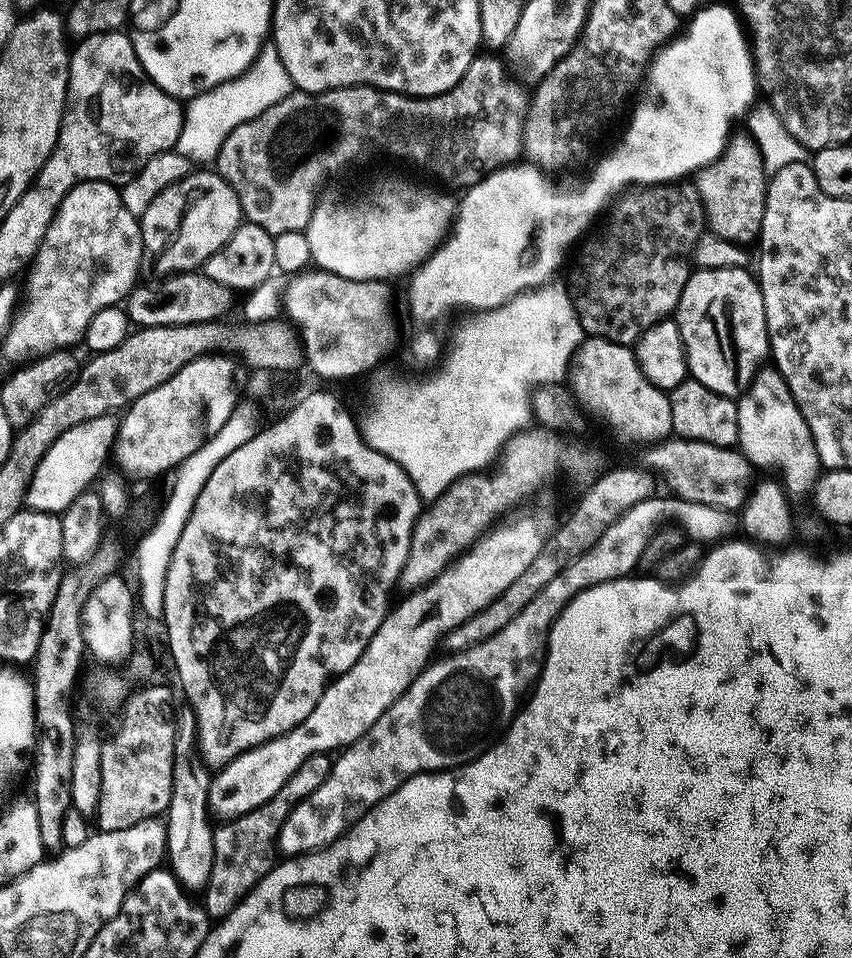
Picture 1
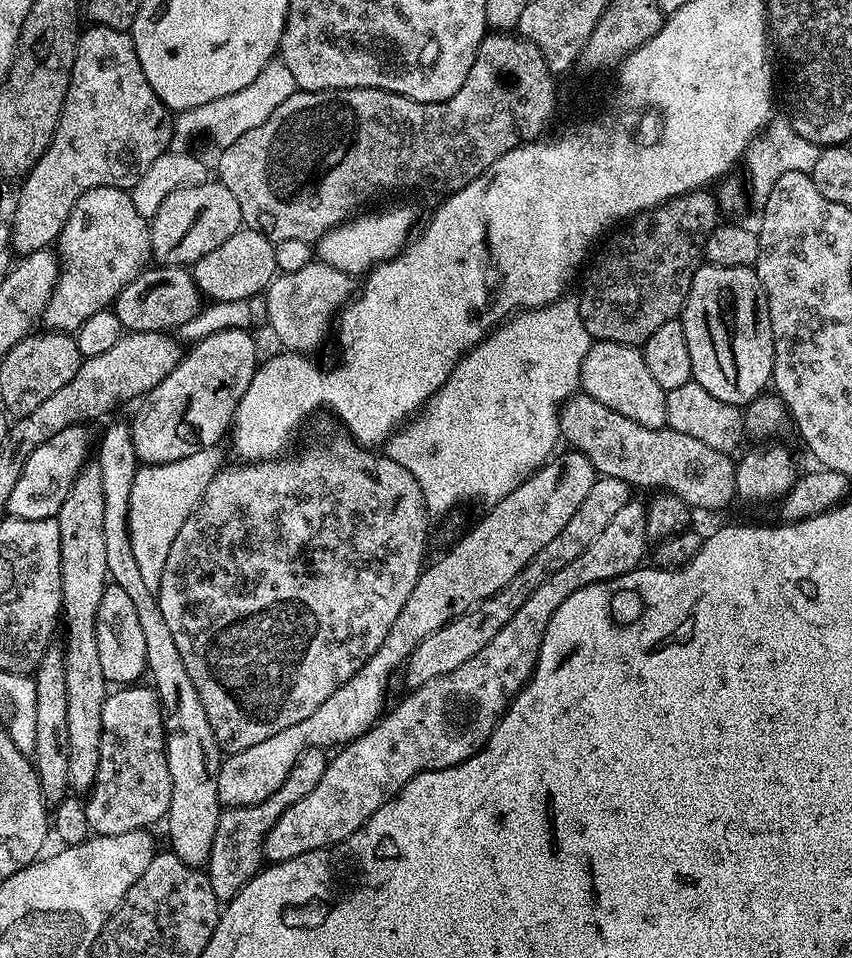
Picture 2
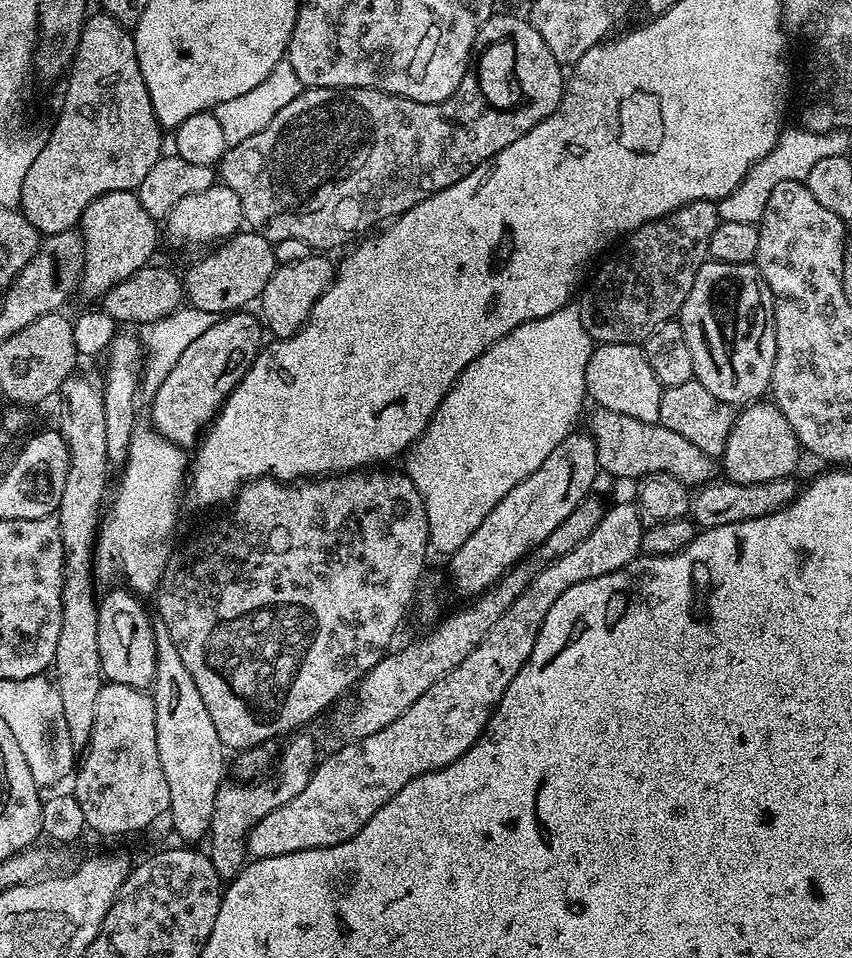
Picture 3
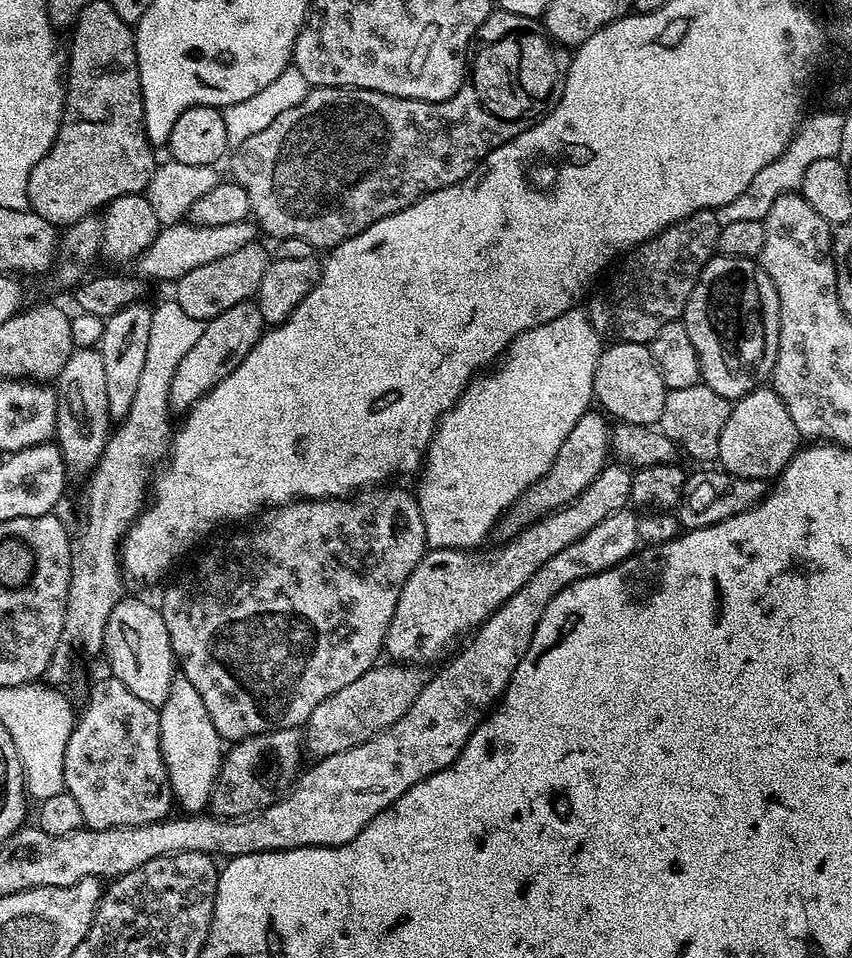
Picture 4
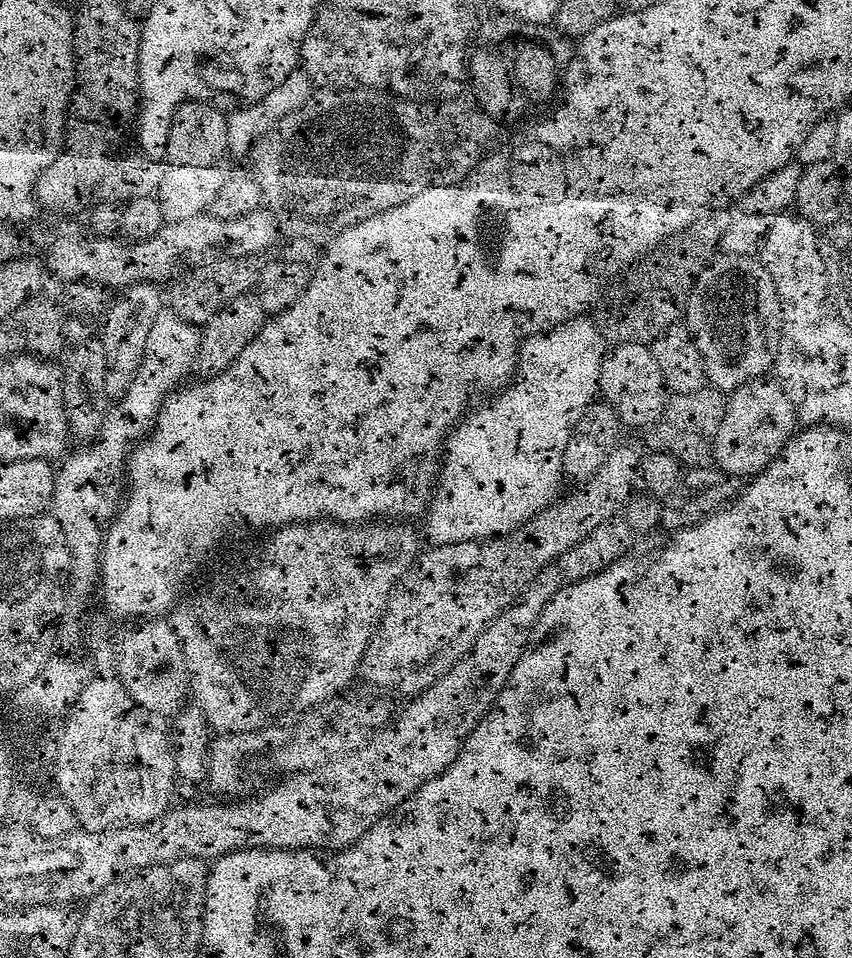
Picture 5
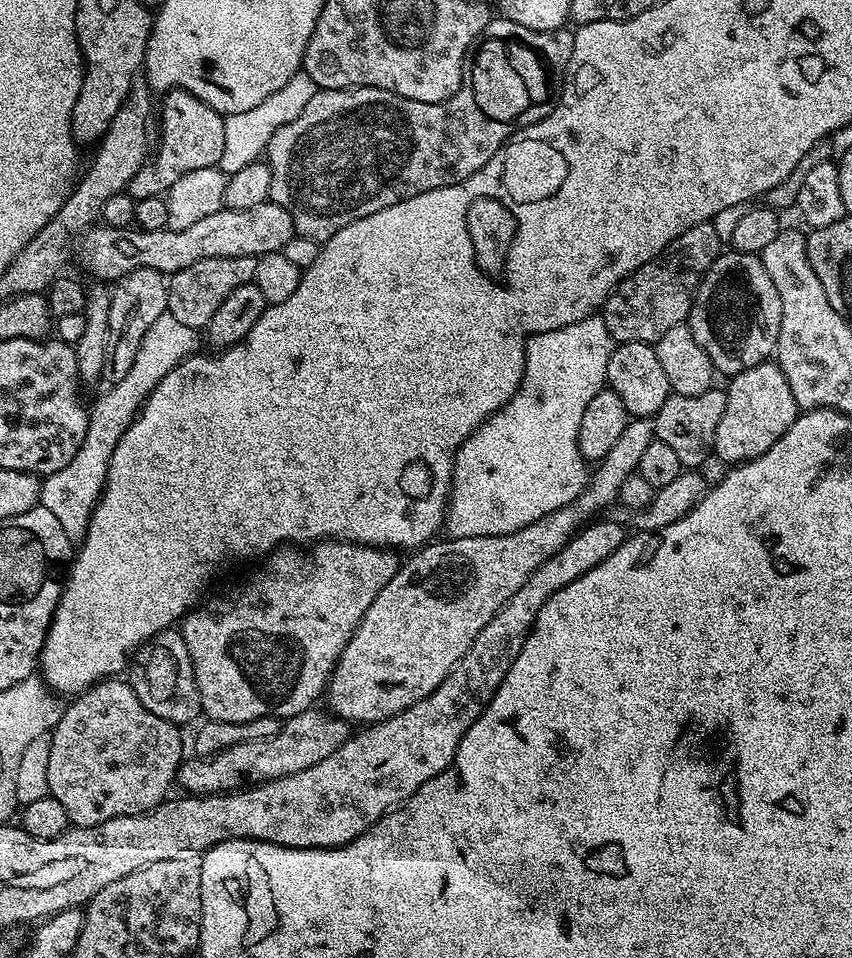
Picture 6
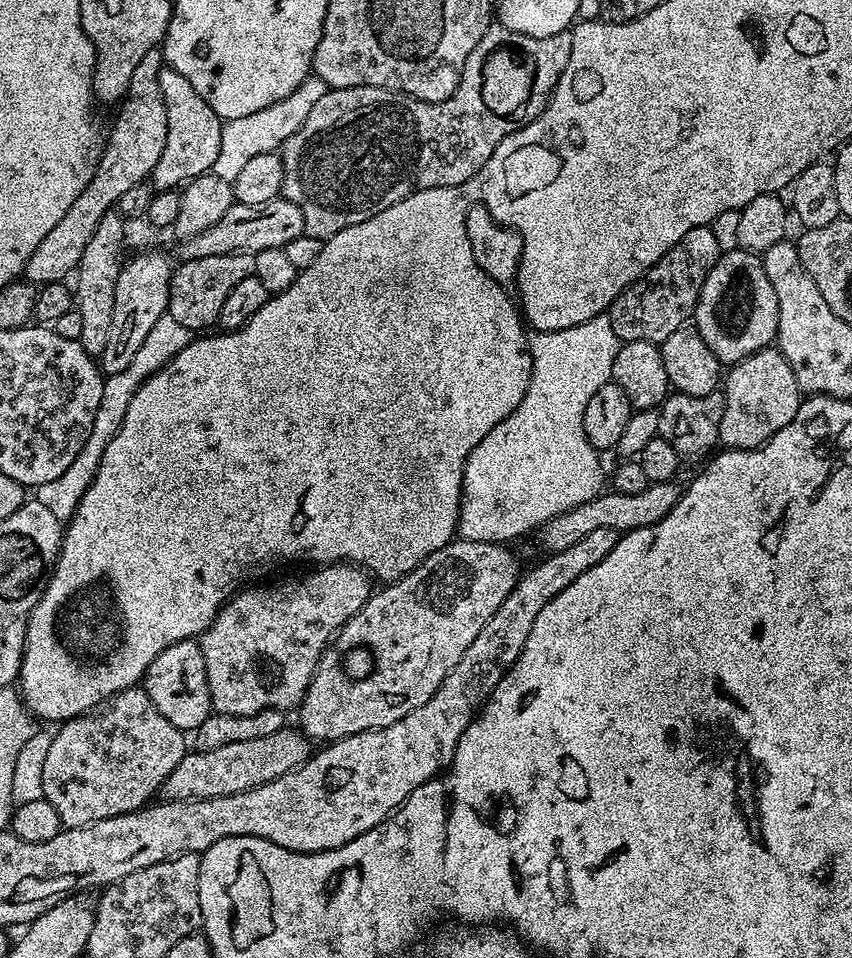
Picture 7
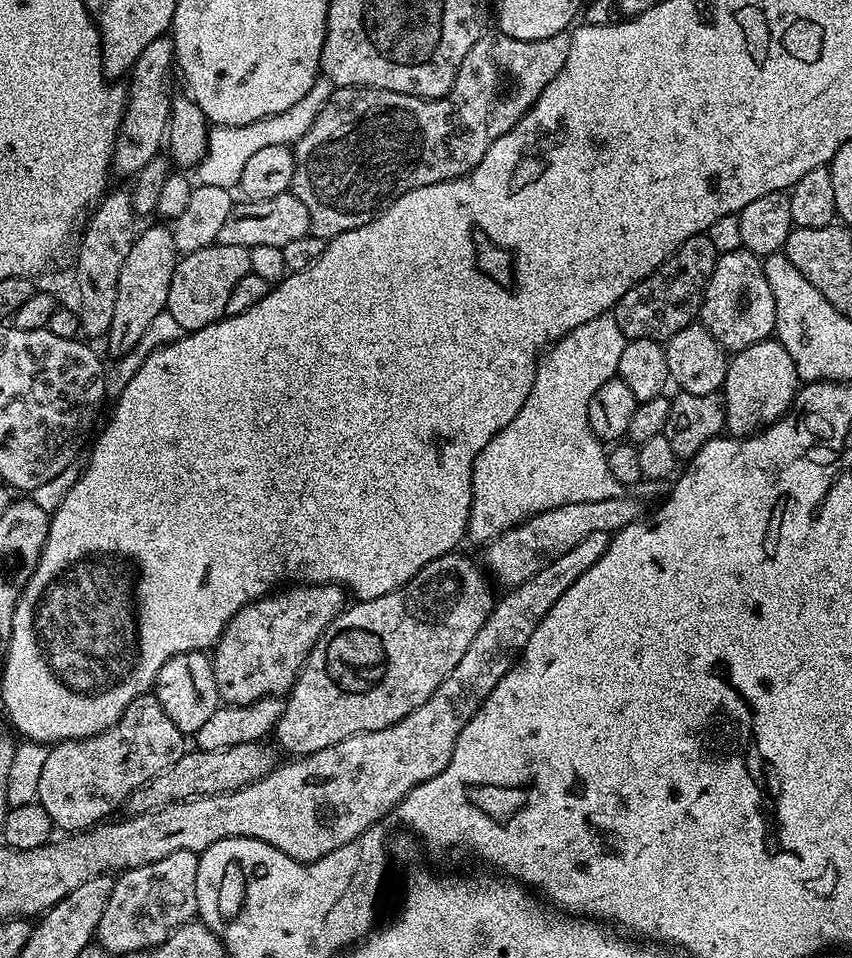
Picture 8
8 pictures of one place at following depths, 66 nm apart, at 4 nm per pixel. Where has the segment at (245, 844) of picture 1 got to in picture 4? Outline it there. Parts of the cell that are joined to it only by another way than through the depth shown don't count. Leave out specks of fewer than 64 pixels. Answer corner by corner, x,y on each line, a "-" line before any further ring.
280,728
277,732
263,732
245,740
235,741
232,748
223,753
220,761
220,773
216,776
216,785
212,791
210,808
221,818
247,818
256,815
264,808
282,799
285,792
296,783
301,771
300,759
306,756
304,734
300,728

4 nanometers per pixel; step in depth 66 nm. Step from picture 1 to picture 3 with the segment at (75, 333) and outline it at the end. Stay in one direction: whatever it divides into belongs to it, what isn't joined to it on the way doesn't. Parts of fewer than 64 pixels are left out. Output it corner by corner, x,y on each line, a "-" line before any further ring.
135,191
111,192
102,194
86,206
86,210
80,215
78,231
84,238
84,272
80,275
79,295
84,295
88,300
99,301
118,282
130,278
139,268
149,267
152,255
156,252
156,228
157,221
142,210
142,202

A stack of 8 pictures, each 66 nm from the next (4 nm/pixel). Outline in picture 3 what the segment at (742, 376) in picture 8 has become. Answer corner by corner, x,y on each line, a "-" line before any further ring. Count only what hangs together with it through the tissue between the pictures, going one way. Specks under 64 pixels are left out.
753,402
737,415
726,440
726,450
722,457
723,475
739,484
770,482
774,478
792,476
796,463
802,457
802,449
790,422
775,403

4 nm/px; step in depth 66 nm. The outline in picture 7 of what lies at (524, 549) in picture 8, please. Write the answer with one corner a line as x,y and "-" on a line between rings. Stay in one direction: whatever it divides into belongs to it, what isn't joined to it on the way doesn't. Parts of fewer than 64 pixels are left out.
676,482
667,484
649,483
642,494
622,494
615,490
605,491
599,496
595,496
590,502
582,502
582,506
574,506
546,522
536,529
534,539
541,548
541,553
551,554
558,550
566,550
569,546
574,546
574,542
579,542
581,538
586,538
593,530
614,530
617,534
623,534
630,530
638,530
642,526
654,526
654,522
662,522
670,510
680,501
681,485

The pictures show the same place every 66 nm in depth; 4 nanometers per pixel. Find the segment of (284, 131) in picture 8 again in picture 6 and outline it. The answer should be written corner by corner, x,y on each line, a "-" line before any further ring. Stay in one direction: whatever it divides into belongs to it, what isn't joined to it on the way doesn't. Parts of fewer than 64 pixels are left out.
301,70
294,74
294,78
290,78
290,82
286,82
286,86
282,86
282,90
274,90
274,94
270,94
270,98
264,99
258,106
242,110
242,114
225,116
225,142
218,163
220,171
231,174
257,163
267,153
270,138
274,138
279,128
286,126
288,122
294,122
294,118
298,118
298,114
306,110
316,91
318,89
314,78

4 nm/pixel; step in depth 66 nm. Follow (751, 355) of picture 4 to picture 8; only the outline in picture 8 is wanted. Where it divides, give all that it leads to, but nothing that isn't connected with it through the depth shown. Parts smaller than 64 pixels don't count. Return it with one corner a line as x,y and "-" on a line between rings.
741,247
733,252
719,253
714,274
710,274
704,291
704,301
700,303
698,320
729,354
769,339
776,331
776,311
761,257

